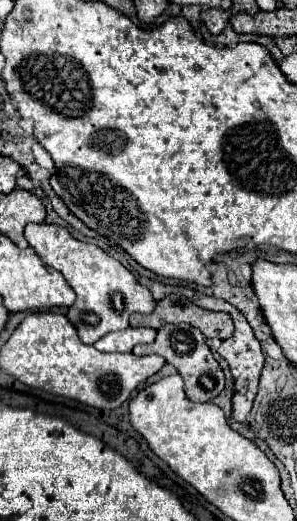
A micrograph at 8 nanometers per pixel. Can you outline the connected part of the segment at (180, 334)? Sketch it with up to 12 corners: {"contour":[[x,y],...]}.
{"contour":[[165,324],[137,356],[159,354],[183,376],[193,402],[225,386],[205,336],[189,324]]}

